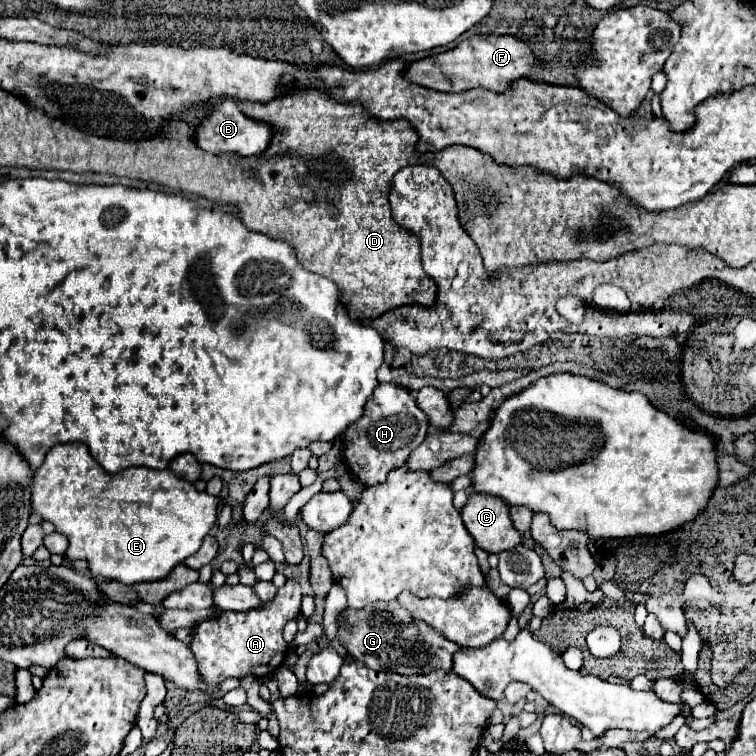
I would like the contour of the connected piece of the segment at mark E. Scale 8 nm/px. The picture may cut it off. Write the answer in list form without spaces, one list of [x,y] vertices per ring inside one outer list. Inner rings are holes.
[[[86,443],[54,445],[46,455],[44,465],[34,473],[32,481],[32,511],[54,523],[56,531],[68,537],[70,547],[66,557],[70,561],[86,561],[90,575],[96,579],[114,579],[126,585],[164,579],[174,565],[194,555],[206,533],[216,523],[218,505],[218,497],[196,491],[192,483],[178,479],[170,469],[156,471],[146,467],[130,467],[110,475],[90,455]]]

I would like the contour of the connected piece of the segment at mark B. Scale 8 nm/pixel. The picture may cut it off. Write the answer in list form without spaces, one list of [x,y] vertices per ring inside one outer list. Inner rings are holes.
[[[230,99],[218,103],[200,123],[200,127],[194,133],[194,143],[202,149],[202,151],[210,151],[210,153],[236,153],[240,157],[254,157],[254,155],[262,155],[264,149],[270,143],[270,123],[262,123],[262,121],[254,121],[248,115],[244,115],[238,105]]]

